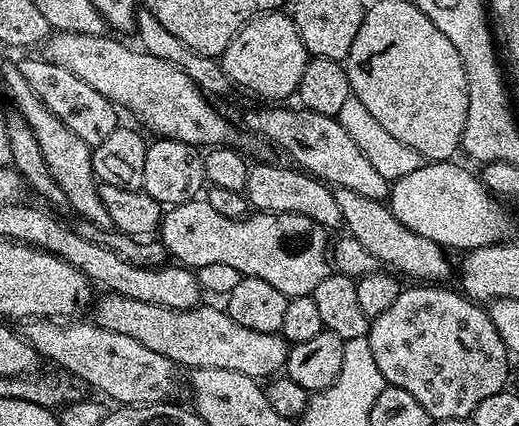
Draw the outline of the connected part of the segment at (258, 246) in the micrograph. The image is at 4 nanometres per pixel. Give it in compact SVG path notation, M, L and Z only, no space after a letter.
M200 197L191 199L189 203L178 203L169 206L167 210L163 212L158 228L159 242L164 244L164 248L168 250L169 256L171 256L177 264L183 265L189 269L211 264L230 265L233 269L238 269L240 276L266 281L266 285L274 285L274 289L278 289L278 293L282 293L289 297L293 295L311 295L312 291L318 285L318 281L322 281L330 273L330 238L328 239L328 235L329 232L325 227L318 225L314 220L305 215L299 215L298 213L278 213L277 211L256 211L255 213L245 215L242 219L231 219L222 213L218 213L218 209L214 209L214 205L210 205Z

